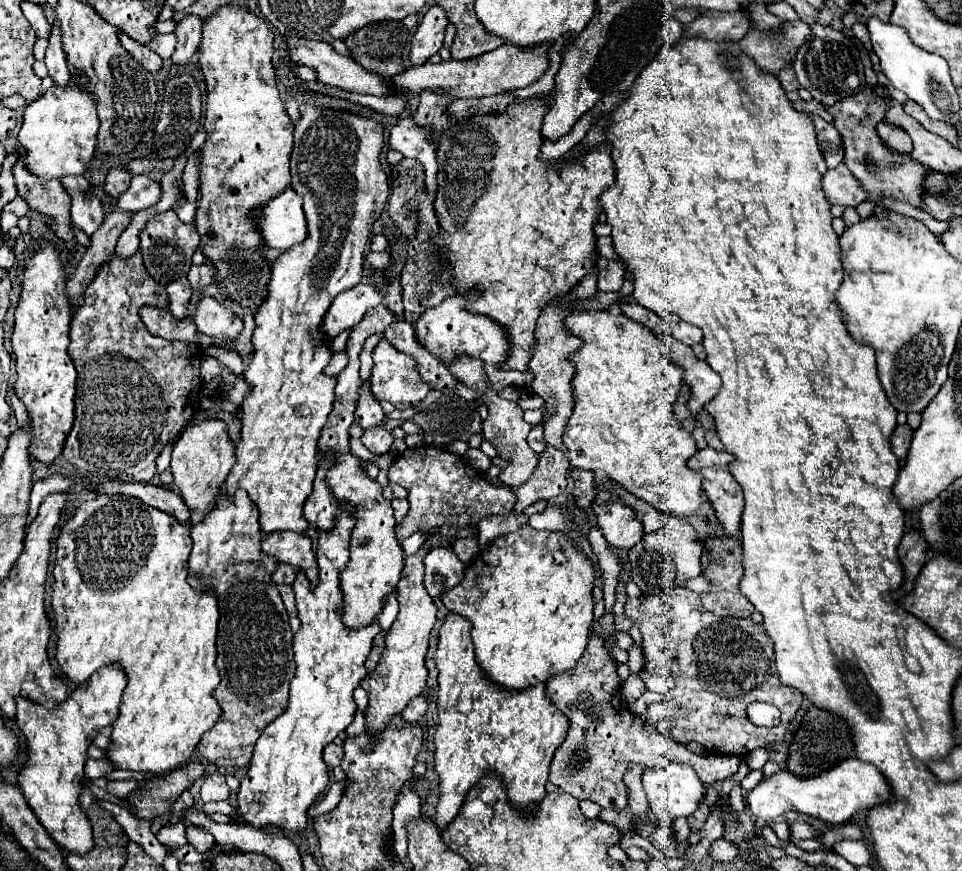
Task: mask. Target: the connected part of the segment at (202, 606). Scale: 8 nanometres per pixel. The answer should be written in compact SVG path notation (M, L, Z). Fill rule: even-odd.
M100 495L92 501L82 503L76 509L76 515L62 527L62 533L58 535L58 547L56 547L56 559L54 559L54 593L52 593L52 609L56 613L56 629L58 629L58 663L62 671L76 683L84 683L96 669L100 669L106 663L112 663L120 659L126 677L128 677L128 687L124 690L119 716L116 723L112 725L112 747L108 749L108 759L118 767L118 769L132 769L132 771L172 771L176 767L182 767L190 761L200 737L212 729L220 719L222 711L218 701L214 699L214 689L220 683L220 673L216 667L216 635L218 635L218 597L214 595L212 589L206 591L196 591L194 587L188 585L186 575L188 575L188 555L190 555L190 535L188 527L178 523L172 515L166 515L146 503L140 503L134 497L128 495Z

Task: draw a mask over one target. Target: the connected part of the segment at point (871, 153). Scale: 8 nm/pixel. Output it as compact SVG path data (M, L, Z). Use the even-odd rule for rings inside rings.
M882 87L882 95L878 95L876 89L860 91L858 95L852 95L834 105L828 105L826 111L834 117L834 127L842 135L844 163L848 165L852 175L862 183L862 187L866 187L872 201L876 201L880 197L894 197L894 199L920 207L922 177L930 169L922 167L920 163L914 163L908 155L898 155L884 147L882 139L876 133L876 123L880 123L884 119L886 103L890 103L890 95Z

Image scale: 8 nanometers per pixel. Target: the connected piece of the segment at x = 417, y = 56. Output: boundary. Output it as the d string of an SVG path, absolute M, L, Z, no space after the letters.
M434 5L424 13L424 17L414 33L412 49L410 49L410 61L414 65L422 65L428 57L438 53L438 49L442 47L442 41L444 41L446 25L448 25L448 17L442 7Z

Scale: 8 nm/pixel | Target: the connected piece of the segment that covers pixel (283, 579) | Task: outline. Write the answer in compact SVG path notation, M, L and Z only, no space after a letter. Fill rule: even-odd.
M280 563L272 575L274 583L288 583L288 585L294 583L294 577L296 577L296 569L292 565L284 565L284 563Z

